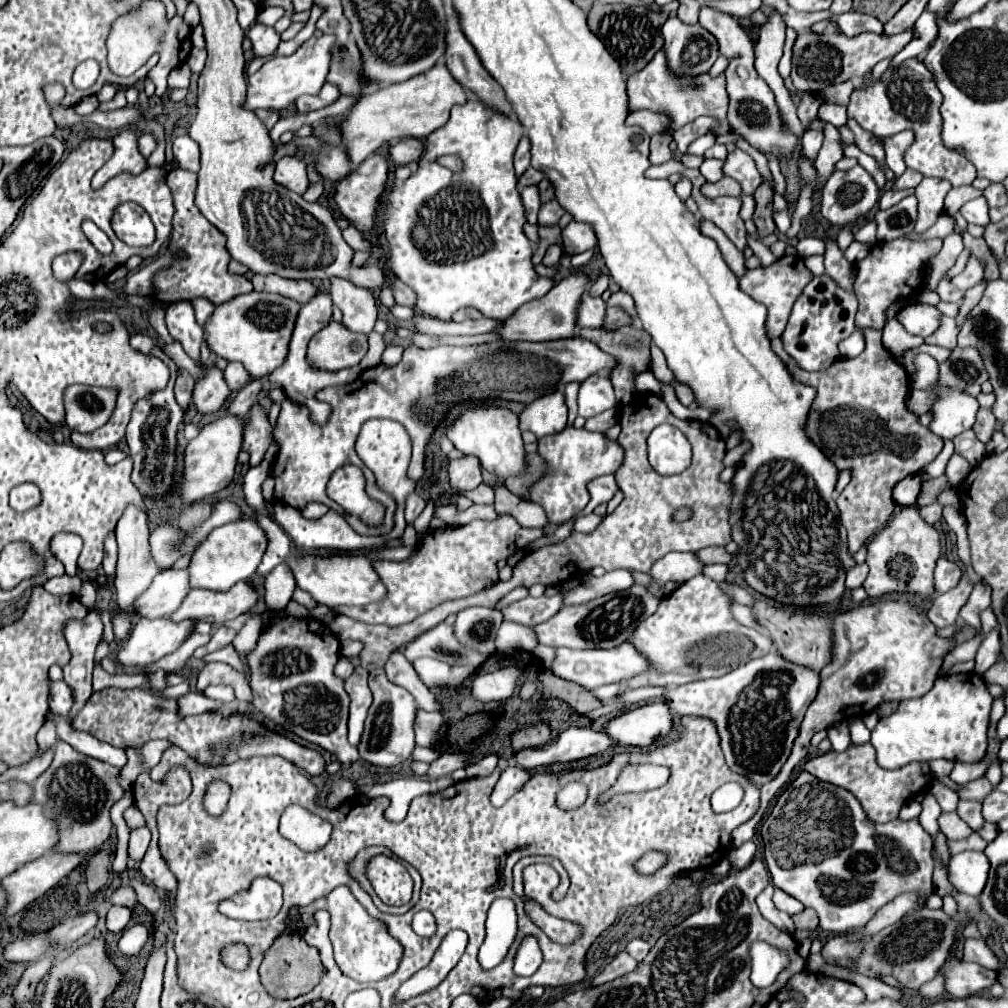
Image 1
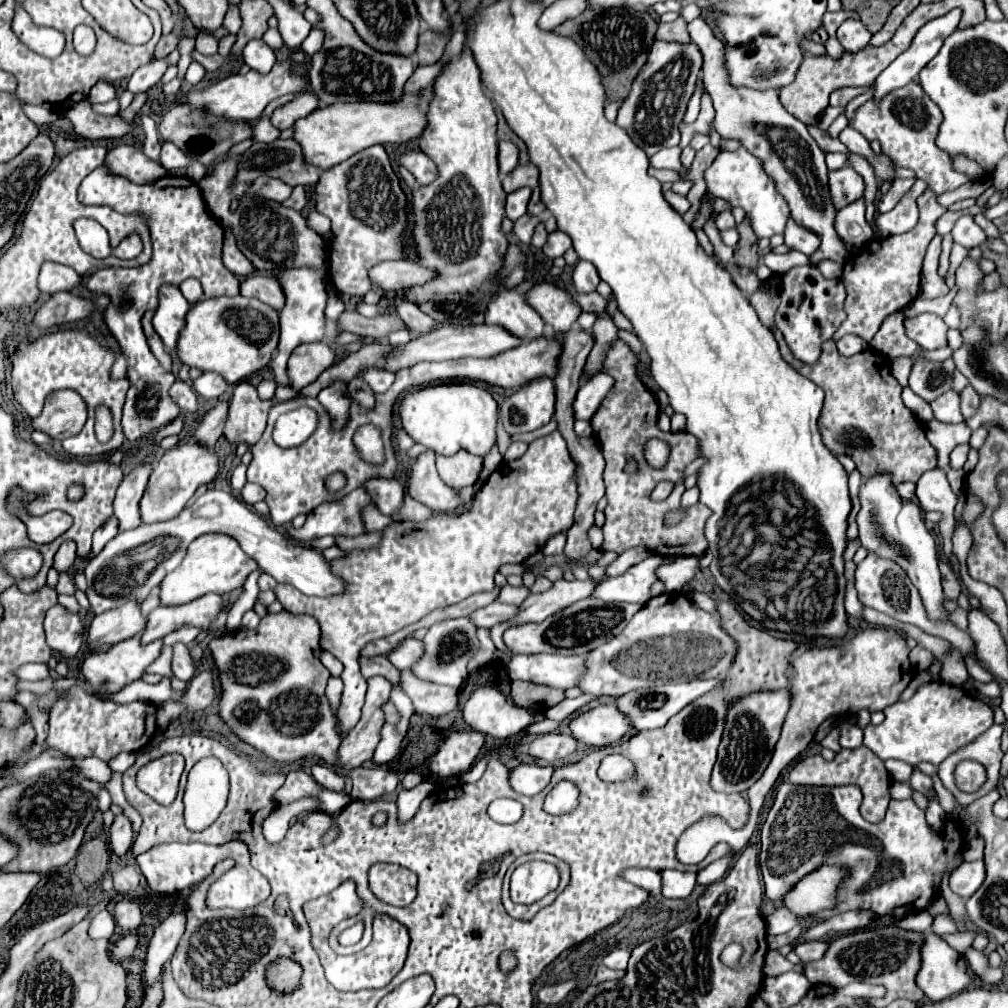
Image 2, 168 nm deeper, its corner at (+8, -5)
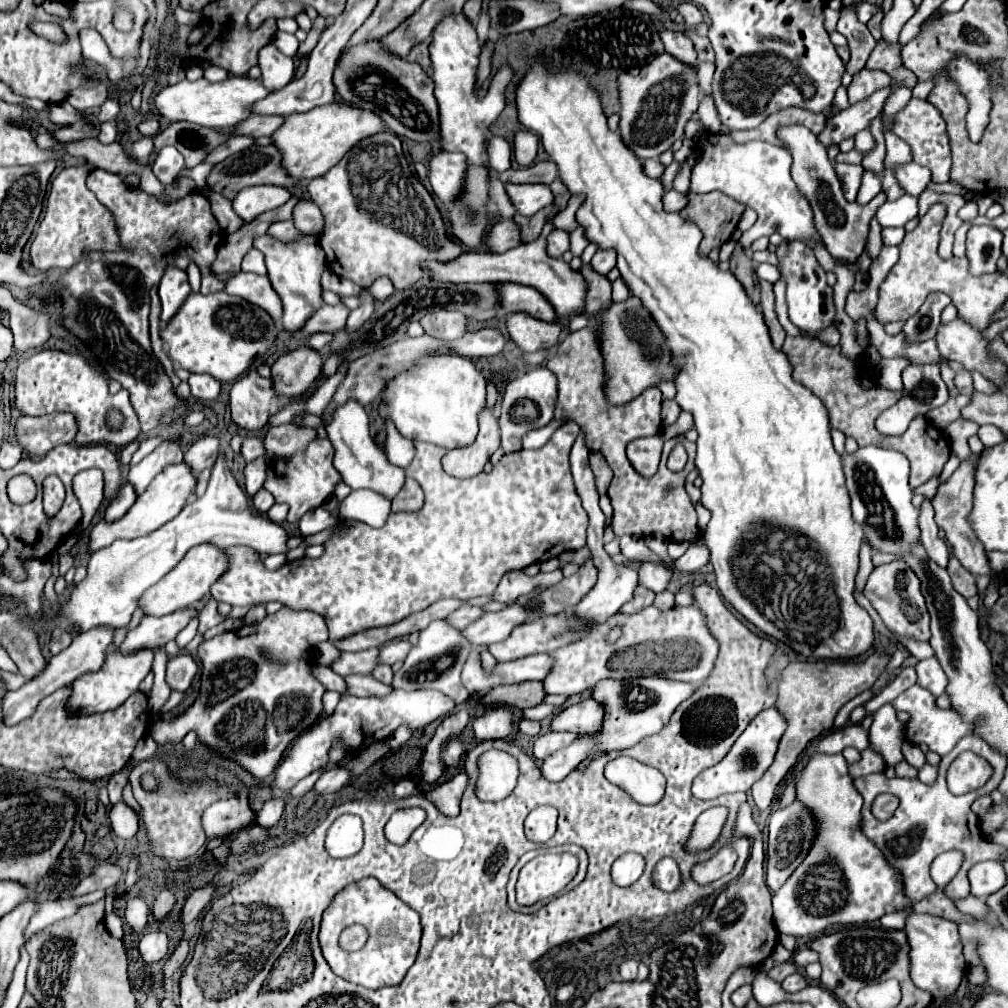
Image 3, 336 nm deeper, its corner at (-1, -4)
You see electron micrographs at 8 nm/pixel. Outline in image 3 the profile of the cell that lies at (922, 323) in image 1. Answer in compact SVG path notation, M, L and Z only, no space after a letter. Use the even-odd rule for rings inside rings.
M953 319L951 323L939 323L935 333L937 349L941 357L959 361L967 371L977 369L987 379L997 385L1003 383L1005 365L1001 361L991 361L987 355L987 341L981 339L979 331L961 319Z

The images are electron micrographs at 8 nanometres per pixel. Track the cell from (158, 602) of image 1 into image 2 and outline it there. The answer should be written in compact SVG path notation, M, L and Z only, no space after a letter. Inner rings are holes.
M126 602L116 610L108 610L100 616L94 616L88 628L86 646L90 652L98 652L104 644L112 646L116 642L140 634L144 626L146 618L140 614L140 606L136 602Z

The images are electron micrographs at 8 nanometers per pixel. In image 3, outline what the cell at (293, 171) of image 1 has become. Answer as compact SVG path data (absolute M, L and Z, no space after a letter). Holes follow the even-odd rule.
M259 185L259 187L247 187L239 191L239 195L233 199L233 209L239 213L239 217L249 223L257 215L275 209L291 199L289 189L275 187L275 185Z

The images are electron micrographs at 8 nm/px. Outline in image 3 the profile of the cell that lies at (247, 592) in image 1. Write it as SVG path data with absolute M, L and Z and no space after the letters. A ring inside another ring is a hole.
M187 607L179 609L171 615L165 617L155 617L155 615L145 615L139 623L137 629L131 629L121 645L121 653L135 653L141 649L157 649L165 645L167 641L175 639L179 629L187 625L191 619L199 615L197 609Z

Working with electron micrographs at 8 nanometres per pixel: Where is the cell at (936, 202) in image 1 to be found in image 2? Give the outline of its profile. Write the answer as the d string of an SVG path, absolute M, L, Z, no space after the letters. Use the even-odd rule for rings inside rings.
M926 190L916 202L920 210L920 220L910 232L882 238L878 242L872 240L862 246L862 254L850 258L844 264L842 284L846 286L846 320L834 332L834 340L842 338L844 334L856 334L870 342L870 338L874 338L874 334L878 332L878 326L882 326L882 322L890 314L904 310L918 296L926 248L936 234L936 220L946 214L948 208L940 206L936 202L936 194L930 190Z

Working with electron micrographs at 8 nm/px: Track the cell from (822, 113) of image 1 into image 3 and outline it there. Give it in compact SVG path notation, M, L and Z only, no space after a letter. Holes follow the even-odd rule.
M907 163L907 165L897 165L895 167L895 177L899 181L899 185L909 193L909 195L919 195L921 191L925 191L927 183L931 181L931 171L923 169L917 163Z

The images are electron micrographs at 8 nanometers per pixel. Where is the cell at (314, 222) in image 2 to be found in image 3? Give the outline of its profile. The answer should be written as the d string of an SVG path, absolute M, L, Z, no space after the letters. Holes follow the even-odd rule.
M301 201L293 211L295 227L305 235L319 237L323 231L323 215L313 201Z

